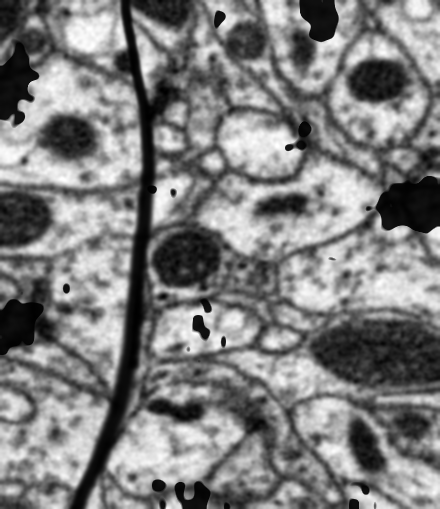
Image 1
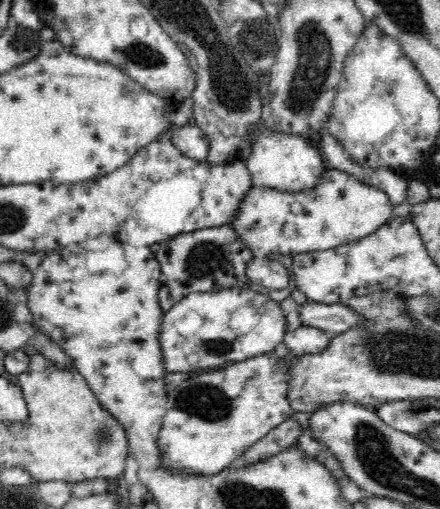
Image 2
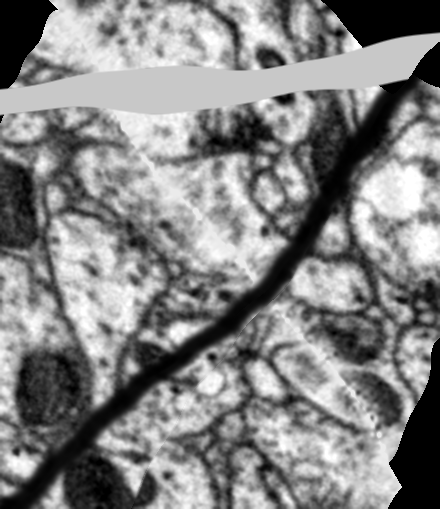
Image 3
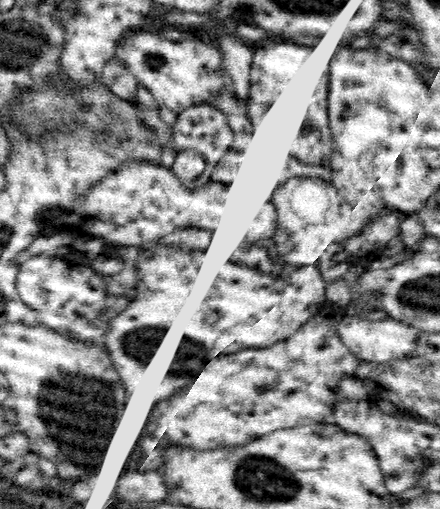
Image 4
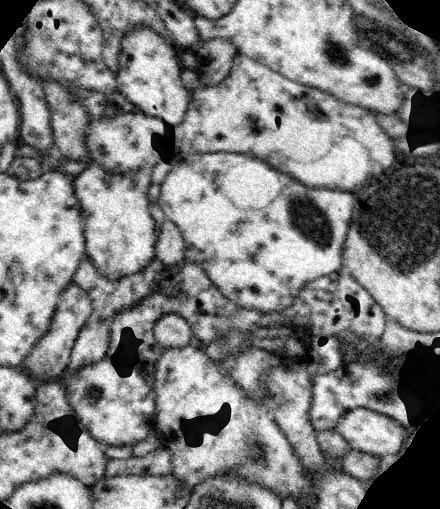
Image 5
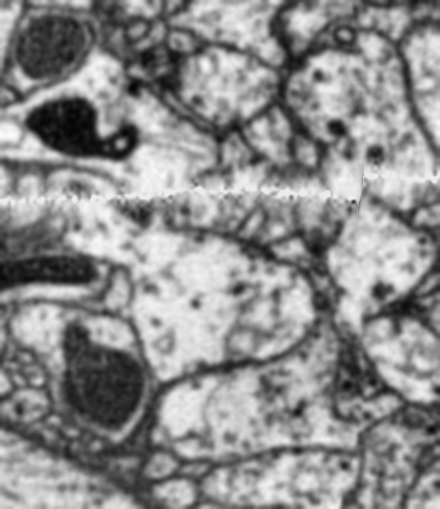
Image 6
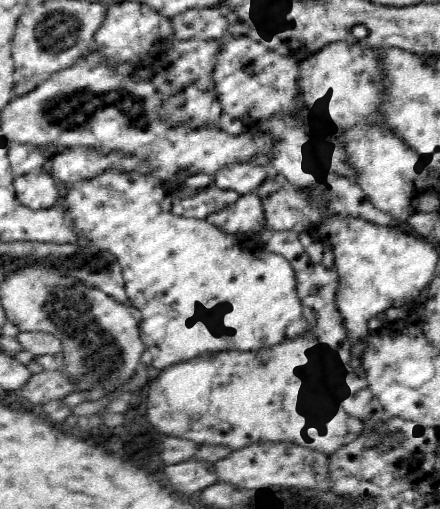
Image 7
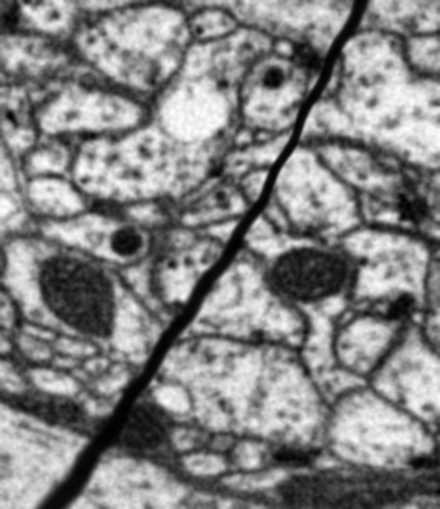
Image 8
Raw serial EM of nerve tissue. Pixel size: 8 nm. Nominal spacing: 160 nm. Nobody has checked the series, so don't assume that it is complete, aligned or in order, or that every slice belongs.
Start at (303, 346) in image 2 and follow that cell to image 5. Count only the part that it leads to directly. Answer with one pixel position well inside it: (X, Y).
(149, 76)

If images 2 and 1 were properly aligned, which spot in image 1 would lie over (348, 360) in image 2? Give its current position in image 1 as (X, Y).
(341, 359)

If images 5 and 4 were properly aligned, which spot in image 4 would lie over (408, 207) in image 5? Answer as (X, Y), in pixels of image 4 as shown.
(83, 413)

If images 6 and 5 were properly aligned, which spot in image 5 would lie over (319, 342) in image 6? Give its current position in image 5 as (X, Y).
(193, 139)

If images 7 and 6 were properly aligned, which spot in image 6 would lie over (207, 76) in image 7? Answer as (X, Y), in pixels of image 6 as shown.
(198, 87)

